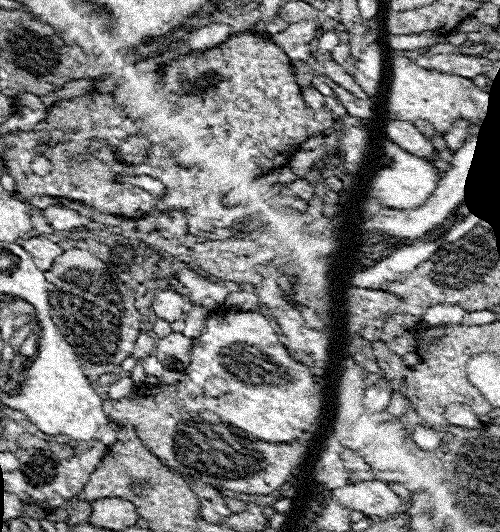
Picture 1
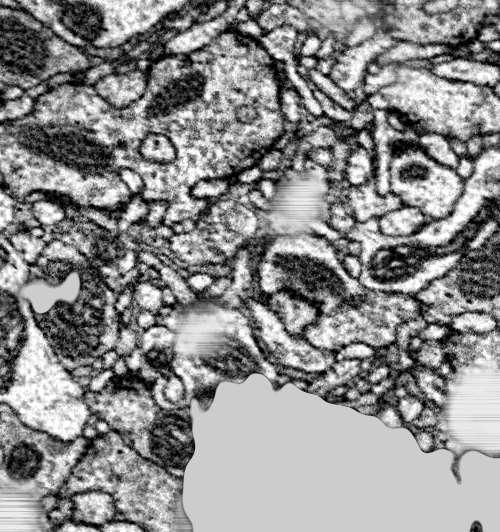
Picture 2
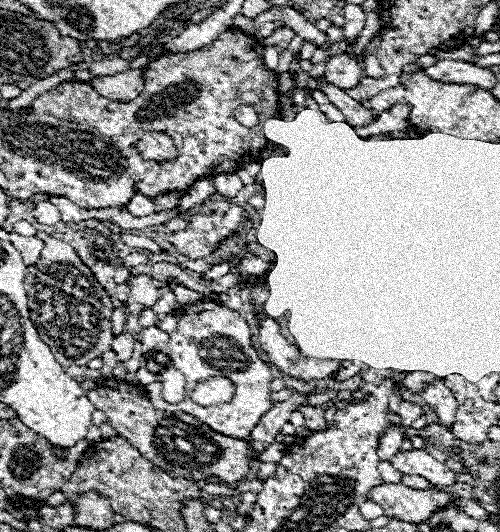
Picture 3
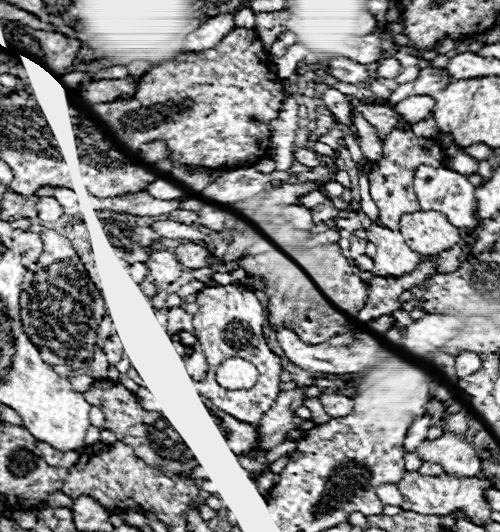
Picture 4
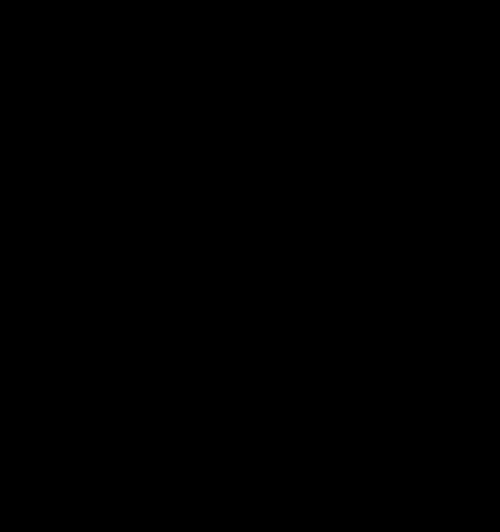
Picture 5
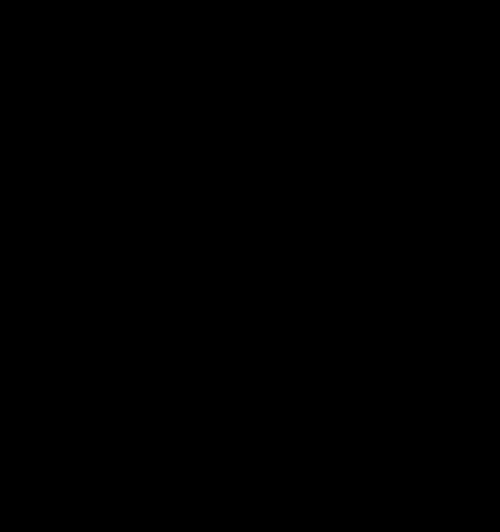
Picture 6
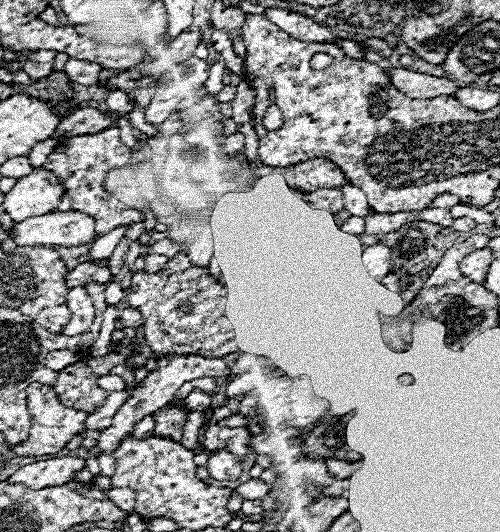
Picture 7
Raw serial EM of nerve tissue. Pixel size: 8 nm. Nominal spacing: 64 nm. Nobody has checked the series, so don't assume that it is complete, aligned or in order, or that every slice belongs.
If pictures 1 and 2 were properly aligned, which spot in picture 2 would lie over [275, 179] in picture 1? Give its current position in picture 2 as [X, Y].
[244, 179]

